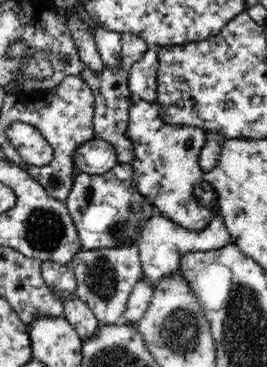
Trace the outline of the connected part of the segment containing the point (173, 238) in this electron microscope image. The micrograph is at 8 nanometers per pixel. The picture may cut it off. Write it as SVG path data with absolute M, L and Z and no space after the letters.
M202 182L193 189L194 198L200 205L214 209L214 217L207 225L207 229L189 231L180 225L174 224L169 218L155 214L144 225L138 241L140 265L145 278L154 285L164 277L180 271L181 257L191 251L211 251L221 249L231 242L227 223L217 212L217 196L215 189L209 183Z

